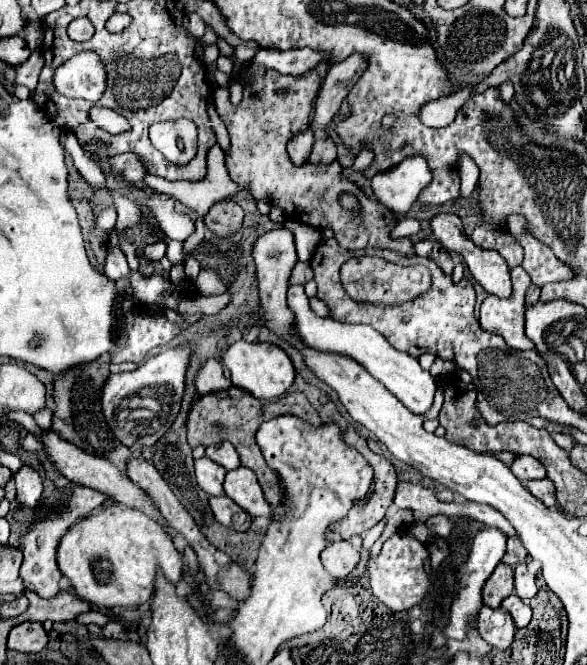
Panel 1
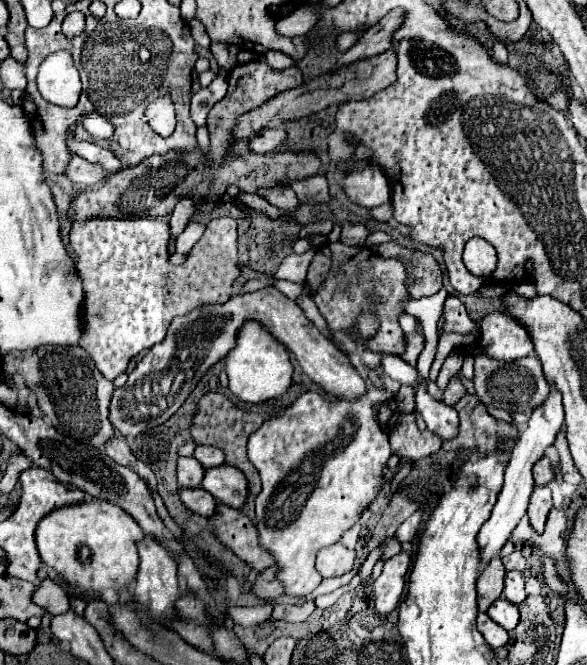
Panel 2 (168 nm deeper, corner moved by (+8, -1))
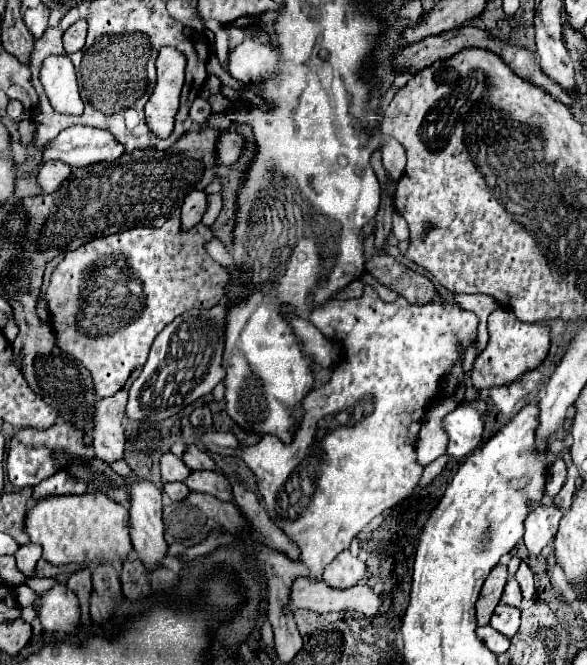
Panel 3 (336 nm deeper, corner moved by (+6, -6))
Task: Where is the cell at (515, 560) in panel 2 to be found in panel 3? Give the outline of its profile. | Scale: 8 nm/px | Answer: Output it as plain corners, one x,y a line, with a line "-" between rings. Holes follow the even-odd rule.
522,563
514,577
520,581
520,589
522,589
524,599
532,599
534,593
536,593
536,587
534,587
534,575
532,575
530,567
526,563

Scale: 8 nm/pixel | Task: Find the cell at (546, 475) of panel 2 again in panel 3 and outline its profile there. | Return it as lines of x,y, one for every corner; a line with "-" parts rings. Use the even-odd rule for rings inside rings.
556,459
556,463
550,467
548,475
550,477
546,481
546,495
556,497
564,485
564,481
566,481
566,463
562,459

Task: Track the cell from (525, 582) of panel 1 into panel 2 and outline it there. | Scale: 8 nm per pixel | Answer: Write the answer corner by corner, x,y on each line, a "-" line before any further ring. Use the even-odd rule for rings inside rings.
516,570
506,574
506,584
504,584
504,598
508,598
514,604
520,604
526,598
524,592
524,576

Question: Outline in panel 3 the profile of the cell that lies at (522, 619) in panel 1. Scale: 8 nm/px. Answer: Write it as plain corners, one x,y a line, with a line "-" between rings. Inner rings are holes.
500,603
490,619
490,625
506,637
512,637
520,627
520,609

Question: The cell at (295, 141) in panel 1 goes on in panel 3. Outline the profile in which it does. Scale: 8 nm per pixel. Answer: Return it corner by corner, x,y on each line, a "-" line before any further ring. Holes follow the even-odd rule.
222,131
222,137
218,139
218,165
232,165
238,155
244,151
242,135
236,131

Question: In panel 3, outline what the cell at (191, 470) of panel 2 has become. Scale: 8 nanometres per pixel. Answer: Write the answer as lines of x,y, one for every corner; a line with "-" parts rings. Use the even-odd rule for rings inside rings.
168,451
162,455
160,475
162,475
162,481
184,481
190,475
190,469
182,463
180,457

